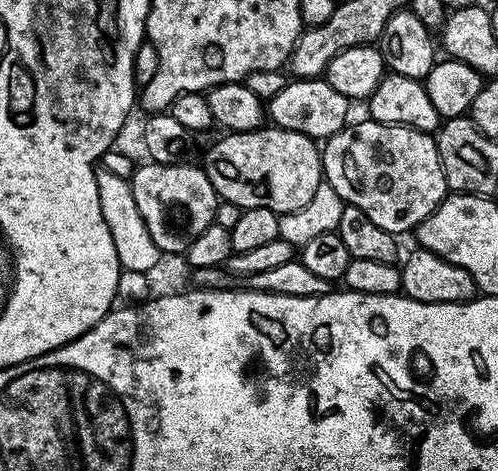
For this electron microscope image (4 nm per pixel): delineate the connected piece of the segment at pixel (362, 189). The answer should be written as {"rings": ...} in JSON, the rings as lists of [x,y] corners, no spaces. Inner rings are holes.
{"rings":[[[370,117],[364,119],[364,123],[352,122],[322,144],[323,178],[326,183],[333,185],[333,189],[337,189],[337,193],[341,196],[346,206],[361,209],[361,213],[365,213],[365,217],[369,217],[369,221],[373,221],[373,225],[381,225],[381,229],[385,229],[396,237],[402,236],[402,231],[407,231],[407,233],[414,232],[419,223],[425,221],[425,217],[429,217],[435,212],[435,208],[443,202],[445,196],[448,194],[447,182],[443,176],[441,161],[439,160],[437,145],[435,144],[436,136],[426,131],[418,131],[412,127],[398,127],[397,125],[389,125],[388,123],[378,123],[376,119]]]}

